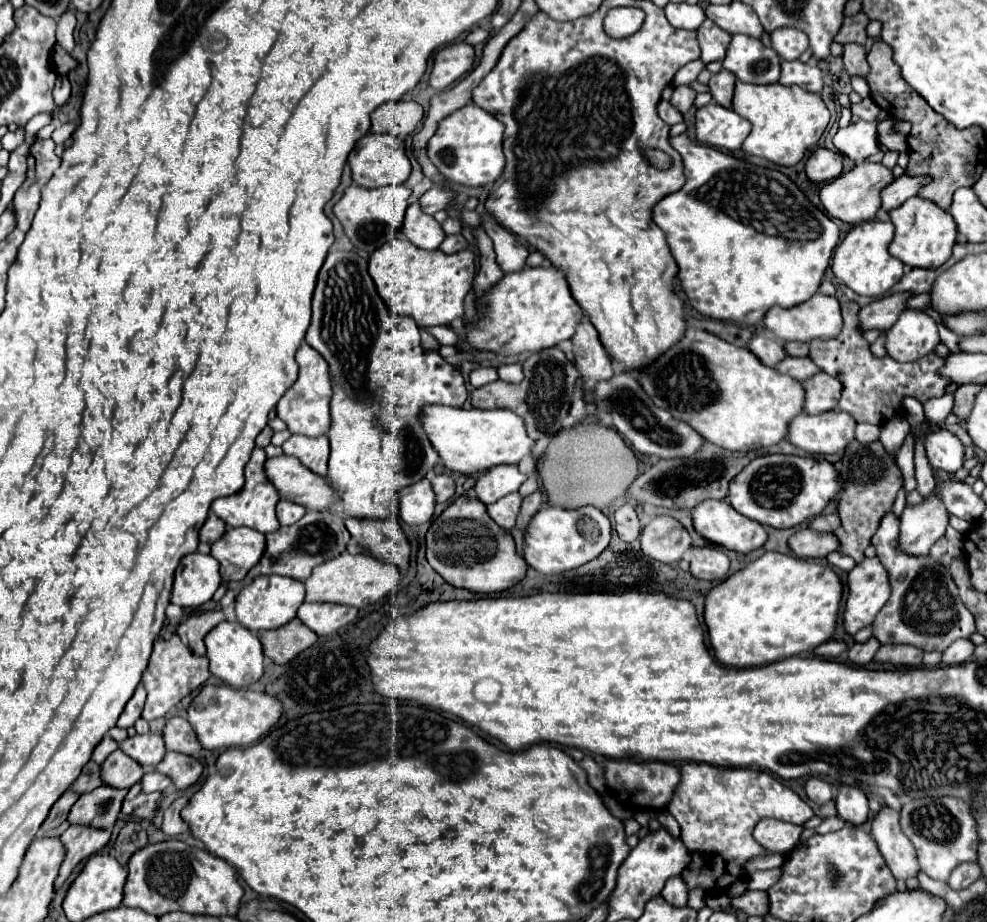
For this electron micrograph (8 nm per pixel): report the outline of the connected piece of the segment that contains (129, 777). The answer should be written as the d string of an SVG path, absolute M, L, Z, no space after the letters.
M120 749L110 753L110 757L102 765L102 779L110 787L128 789L128 787L136 785L142 779L142 775L144 775L144 767L140 763L136 763L134 759L130 759L128 755L124 755L124 751L120 751Z

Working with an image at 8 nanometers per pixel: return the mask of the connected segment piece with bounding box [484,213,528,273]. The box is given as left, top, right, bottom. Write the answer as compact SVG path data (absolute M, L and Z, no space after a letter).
M488 213L484 215L484 231L488 237L494 241L494 251L496 251L496 261L504 273L514 273L522 271L526 267L526 257L528 249L514 237L510 231L500 227Z

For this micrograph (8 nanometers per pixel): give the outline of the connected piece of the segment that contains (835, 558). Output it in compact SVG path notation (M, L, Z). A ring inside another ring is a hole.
M840 551L830 553L830 555L826 557L826 561L828 561L828 565L830 565L830 567L838 567L838 569L842 569L842 571L850 571L850 569L856 565L852 557L848 557L848 555L840 553Z

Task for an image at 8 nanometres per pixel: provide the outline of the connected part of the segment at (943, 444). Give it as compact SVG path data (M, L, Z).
M942 429L938 433L932 433L924 439L926 457L934 469L944 469L948 473L956 473L964 465L964 445L960 439Z

